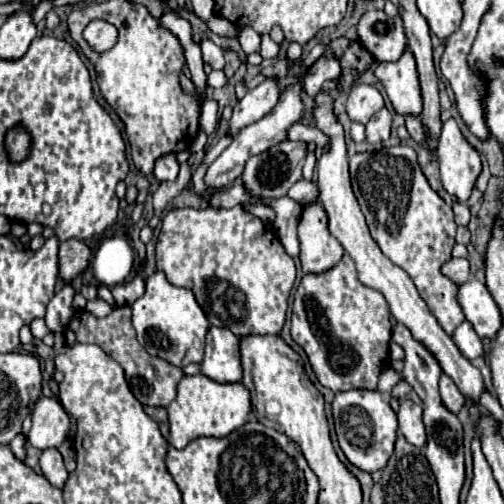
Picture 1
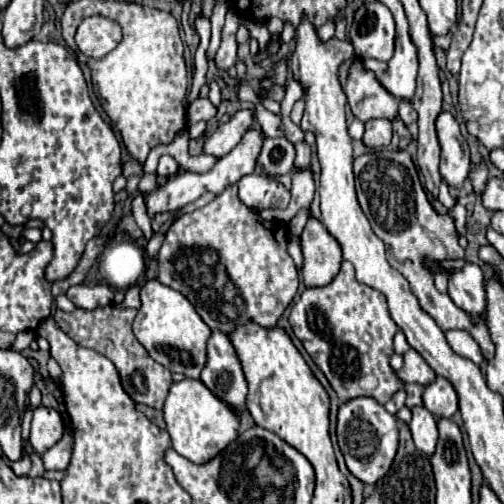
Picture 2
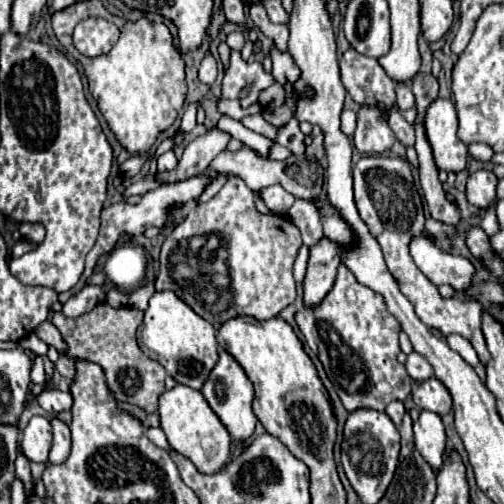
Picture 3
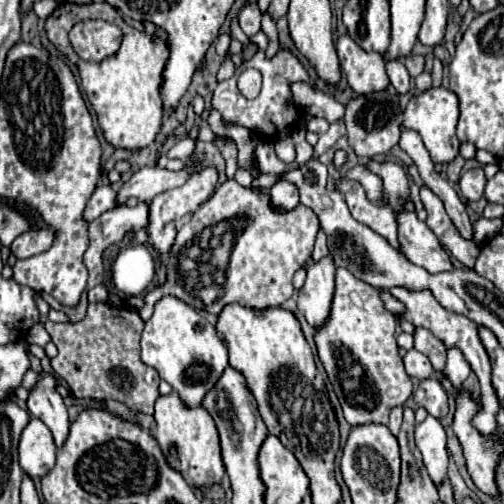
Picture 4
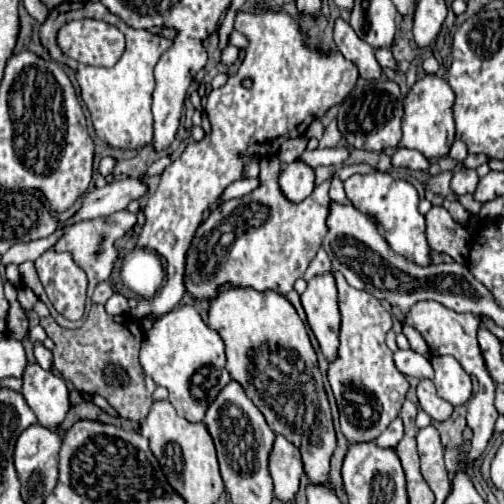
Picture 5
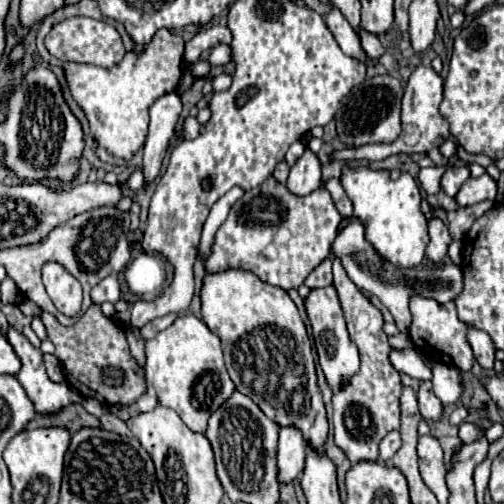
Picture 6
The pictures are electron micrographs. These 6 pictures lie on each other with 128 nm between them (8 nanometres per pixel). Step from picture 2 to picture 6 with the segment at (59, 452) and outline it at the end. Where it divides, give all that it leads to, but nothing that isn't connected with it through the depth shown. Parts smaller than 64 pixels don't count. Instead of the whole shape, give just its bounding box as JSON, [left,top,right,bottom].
[6,328,82,414]

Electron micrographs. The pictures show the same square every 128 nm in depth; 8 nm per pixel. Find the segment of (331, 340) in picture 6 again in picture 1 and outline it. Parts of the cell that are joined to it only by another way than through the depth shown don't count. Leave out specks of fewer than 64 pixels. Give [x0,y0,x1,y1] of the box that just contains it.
[298,202,344,272]

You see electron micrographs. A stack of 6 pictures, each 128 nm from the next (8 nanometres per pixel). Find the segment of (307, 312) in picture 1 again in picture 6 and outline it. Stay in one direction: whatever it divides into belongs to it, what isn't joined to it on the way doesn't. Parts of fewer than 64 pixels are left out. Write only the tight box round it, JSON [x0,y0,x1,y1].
[334,258,402,462]

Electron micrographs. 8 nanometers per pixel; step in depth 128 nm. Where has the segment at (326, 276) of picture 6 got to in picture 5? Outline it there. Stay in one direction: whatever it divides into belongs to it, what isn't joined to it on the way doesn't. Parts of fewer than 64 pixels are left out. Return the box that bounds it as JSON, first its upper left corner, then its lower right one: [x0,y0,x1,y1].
[304,248,330,280]

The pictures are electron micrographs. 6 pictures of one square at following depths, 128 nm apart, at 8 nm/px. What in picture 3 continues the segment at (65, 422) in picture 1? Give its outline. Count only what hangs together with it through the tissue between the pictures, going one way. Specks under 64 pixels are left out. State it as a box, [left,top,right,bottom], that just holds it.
[22,416,52,462]

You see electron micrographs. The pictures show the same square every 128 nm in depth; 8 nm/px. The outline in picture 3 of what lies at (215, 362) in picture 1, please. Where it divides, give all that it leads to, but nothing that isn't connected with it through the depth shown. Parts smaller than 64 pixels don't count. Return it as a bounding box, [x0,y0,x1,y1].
[202,350,256,440]

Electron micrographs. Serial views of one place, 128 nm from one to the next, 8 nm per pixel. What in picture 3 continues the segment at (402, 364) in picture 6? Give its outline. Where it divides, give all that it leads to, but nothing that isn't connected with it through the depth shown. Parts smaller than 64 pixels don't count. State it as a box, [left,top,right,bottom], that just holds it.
[406,352,434,382]

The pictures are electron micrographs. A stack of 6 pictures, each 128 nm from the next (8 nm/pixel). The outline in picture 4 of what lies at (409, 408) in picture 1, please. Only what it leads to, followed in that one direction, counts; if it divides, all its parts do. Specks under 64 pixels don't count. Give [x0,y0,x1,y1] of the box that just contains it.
[416,416,448,486]

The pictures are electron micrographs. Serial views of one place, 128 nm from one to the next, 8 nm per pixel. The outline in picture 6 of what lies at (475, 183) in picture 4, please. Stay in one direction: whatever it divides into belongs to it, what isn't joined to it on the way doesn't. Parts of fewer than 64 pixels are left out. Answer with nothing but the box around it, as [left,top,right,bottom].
[442,168,470,196]

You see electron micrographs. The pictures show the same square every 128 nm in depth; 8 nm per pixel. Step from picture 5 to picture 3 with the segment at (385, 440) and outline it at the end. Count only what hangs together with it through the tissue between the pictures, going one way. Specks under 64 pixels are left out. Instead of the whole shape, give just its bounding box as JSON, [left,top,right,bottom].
[386,400,406,426]

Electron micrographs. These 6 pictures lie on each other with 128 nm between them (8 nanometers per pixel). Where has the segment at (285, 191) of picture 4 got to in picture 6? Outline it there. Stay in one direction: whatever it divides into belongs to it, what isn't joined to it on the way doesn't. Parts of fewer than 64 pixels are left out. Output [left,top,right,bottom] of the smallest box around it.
[286,148,322,196]

